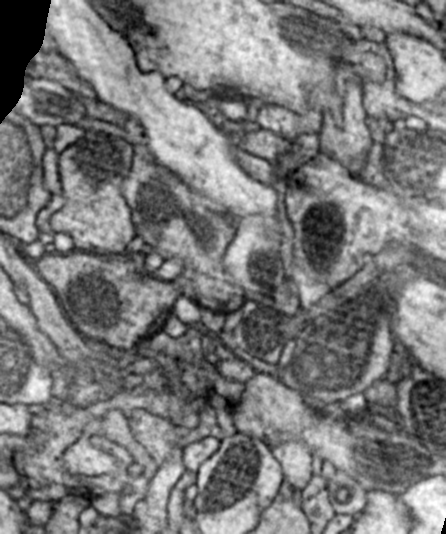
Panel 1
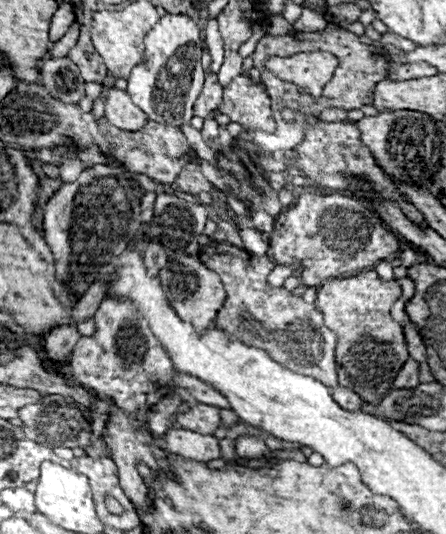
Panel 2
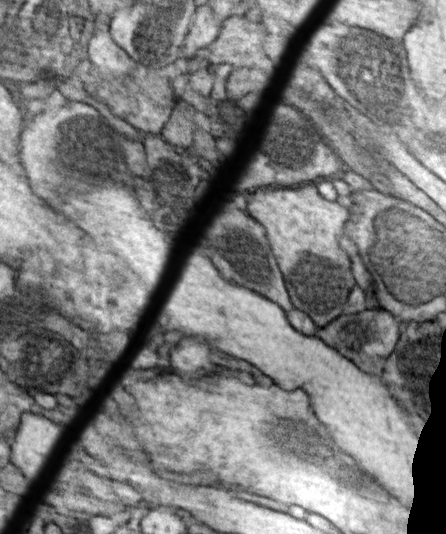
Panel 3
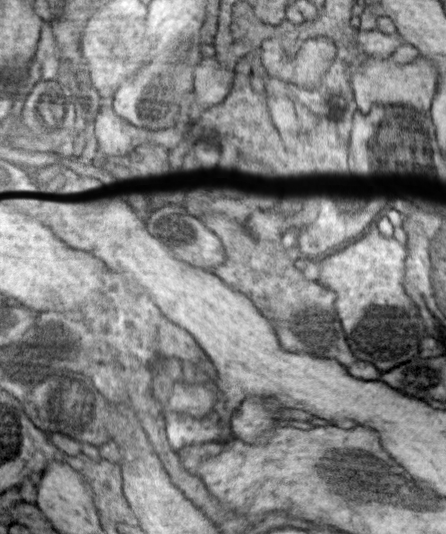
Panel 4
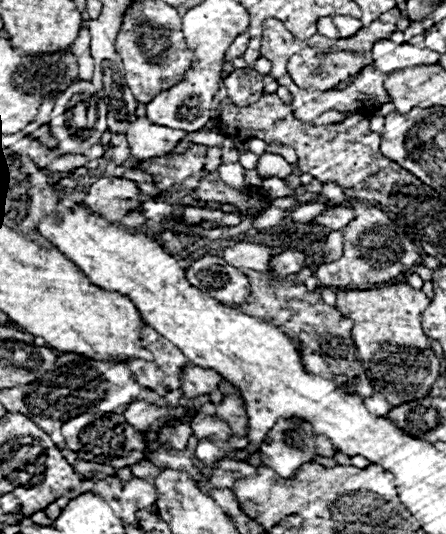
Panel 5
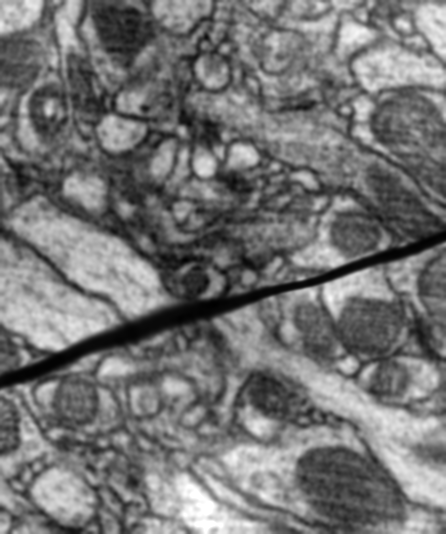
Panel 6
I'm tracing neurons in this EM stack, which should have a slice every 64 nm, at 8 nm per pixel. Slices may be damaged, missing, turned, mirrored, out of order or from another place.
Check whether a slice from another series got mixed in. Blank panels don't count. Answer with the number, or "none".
none

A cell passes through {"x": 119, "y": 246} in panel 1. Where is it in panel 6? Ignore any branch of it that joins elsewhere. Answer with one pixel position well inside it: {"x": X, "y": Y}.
{"x": 352, "y": 288}

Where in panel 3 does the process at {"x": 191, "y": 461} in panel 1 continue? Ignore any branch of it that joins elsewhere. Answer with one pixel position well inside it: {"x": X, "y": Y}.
{"x": 205, "y": 27}

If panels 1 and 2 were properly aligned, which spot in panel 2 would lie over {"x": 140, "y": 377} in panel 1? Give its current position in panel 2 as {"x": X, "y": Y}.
{"x": 281, "y": 165}

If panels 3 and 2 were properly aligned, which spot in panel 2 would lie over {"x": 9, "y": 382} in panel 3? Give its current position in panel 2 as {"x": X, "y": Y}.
{"x": 31, "y": 439}

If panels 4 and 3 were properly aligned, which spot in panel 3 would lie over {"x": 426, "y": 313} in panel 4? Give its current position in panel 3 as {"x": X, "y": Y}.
{"x": 359, "y": 267}

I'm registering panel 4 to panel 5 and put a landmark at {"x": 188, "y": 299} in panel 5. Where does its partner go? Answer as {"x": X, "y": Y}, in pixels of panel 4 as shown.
{"x": 151, "y": 247}

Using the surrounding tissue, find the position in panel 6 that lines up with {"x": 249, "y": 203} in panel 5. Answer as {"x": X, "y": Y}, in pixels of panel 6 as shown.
{"x": 223, "y": 198}

